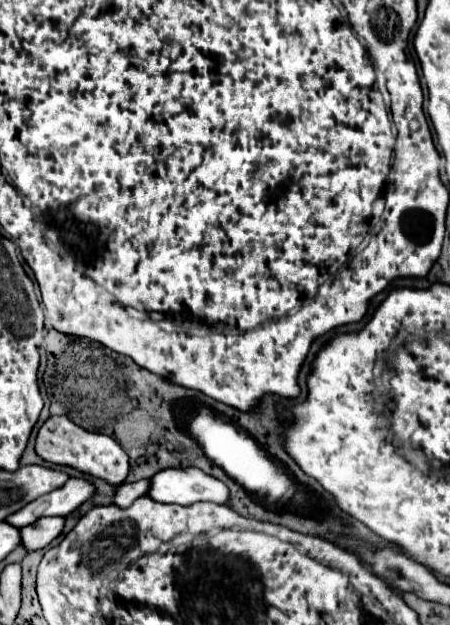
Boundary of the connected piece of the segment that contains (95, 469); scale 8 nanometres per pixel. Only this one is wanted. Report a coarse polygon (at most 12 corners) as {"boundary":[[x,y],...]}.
{"boundary":[[49,417],[37,455],[121,485],[127,453],[67,417]]}

